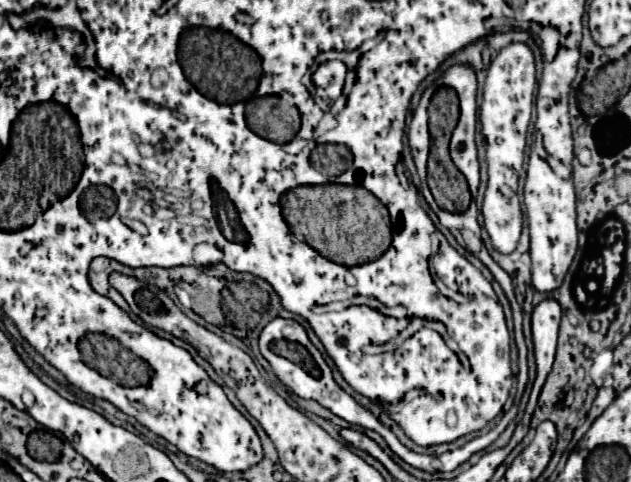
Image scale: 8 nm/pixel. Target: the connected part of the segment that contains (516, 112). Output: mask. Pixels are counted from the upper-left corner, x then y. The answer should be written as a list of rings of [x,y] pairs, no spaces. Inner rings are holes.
[[[508,44],[506,48],[502,48],[488,68],[484,98],[479,108],[482,134],[486,136],[488,168],[482,216],[492,246],[502,254],[510,254],[516,250],[522,232],[522,212],[520,212],[520,200],[516,196],[516,190],[518,190],[518,178],[524,162],[526,134],[534,103],[534,88],[536,88],[536,68],[530,48],[526,44]]]

